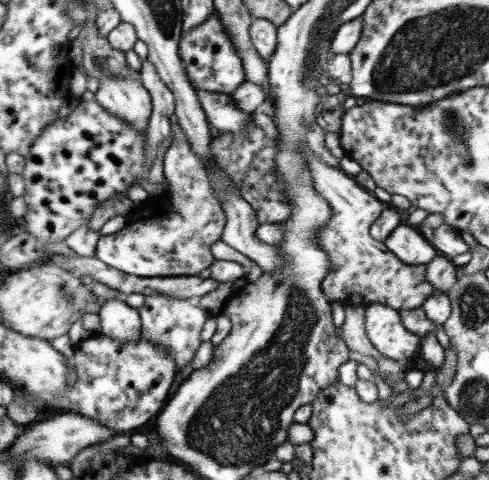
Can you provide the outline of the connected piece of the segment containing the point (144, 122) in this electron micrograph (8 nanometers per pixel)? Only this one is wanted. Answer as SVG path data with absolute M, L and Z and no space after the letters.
M140 75L137 78L127 76L105 76L100 80L95 101L103 106L106 112L119 116L138 132L147 130L151 115L151 96L141 83Z

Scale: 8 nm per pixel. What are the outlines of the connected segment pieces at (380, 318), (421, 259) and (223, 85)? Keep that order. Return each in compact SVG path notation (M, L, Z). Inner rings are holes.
M378 302L365 305L365 330L375 348L395 361L410 358L422 341L402 325L398 311Z
M408 223L397 226L384 245L406 265L428 265L439 254L416 226Z
M213 13L206 22L191 28L188 32L182 31L179 56L189 81L200 90L231 95L245 81L242 59L234 49L231 36L223 29L219 13Z

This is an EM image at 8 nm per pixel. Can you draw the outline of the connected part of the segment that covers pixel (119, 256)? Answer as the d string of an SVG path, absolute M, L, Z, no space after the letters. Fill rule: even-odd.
M178 123L171 124L171 131L174 138L163 160L171 205L158 213L152 202L144 204L140 220L128 222L114 234L101 236L96 246L98 260L125 274L144 279L199 275L215 262L210 249L221 240L225 229L225 210L212 188L208 162L197 157Z

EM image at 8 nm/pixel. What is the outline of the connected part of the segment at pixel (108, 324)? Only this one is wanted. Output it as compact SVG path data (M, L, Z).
M106 300L97 313L102 324L101 335L120 342L138 340L141 336L141 317L138 309L128 306L125 301Z

